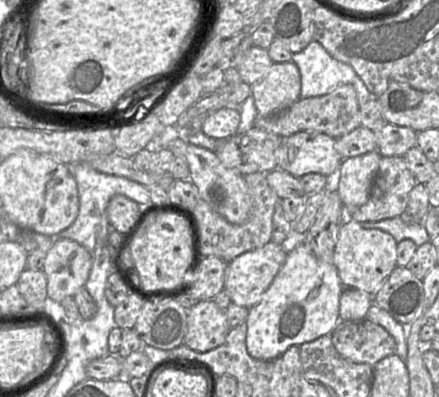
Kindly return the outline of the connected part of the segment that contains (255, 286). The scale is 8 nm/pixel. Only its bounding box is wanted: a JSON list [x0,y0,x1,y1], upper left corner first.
[225,241,287,308]

